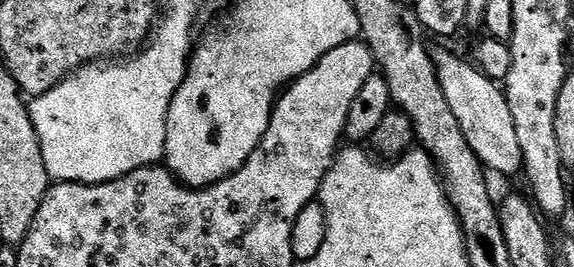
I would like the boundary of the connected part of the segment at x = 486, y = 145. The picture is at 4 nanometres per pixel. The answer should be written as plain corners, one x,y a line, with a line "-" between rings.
437,52
435,56
439,86
443,86
443,95
451,106
451,114
459,118
459,126
463,126
463,138
467,138
467,146
475,150
479,162
484,164
490,173
498,172
501,176
513,176
523,169
523,150
519,150
519,137
515,135
515,118
511,118
511,106
505,97
504,87
498,81
482,72
476,63
460,60
453,52

